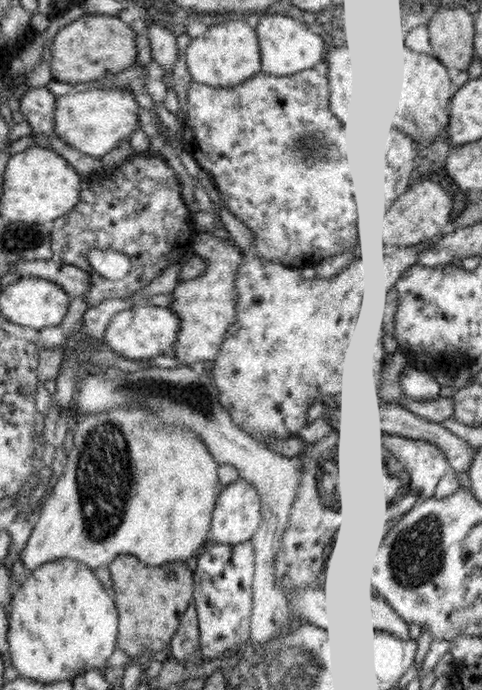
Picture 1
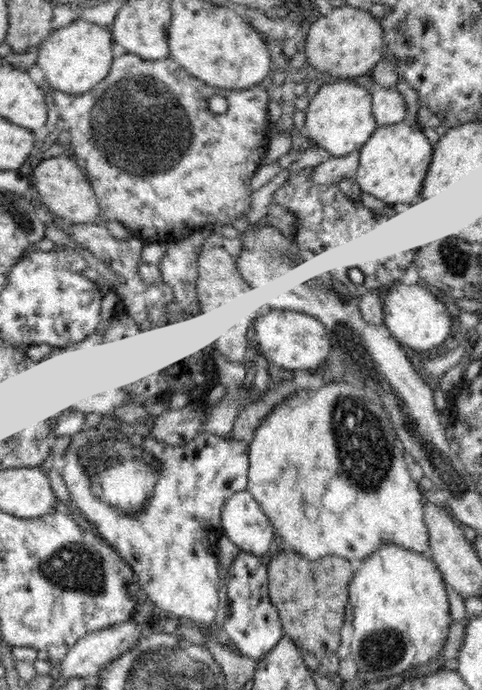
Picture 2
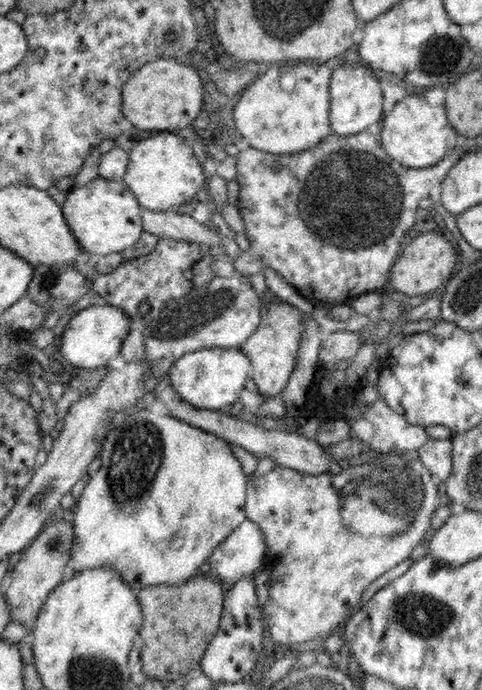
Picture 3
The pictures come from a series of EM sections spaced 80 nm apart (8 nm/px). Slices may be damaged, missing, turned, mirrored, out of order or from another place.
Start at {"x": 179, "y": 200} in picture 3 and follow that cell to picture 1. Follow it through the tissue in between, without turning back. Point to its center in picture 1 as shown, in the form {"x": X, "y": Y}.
{"x": 94, "y": 121}

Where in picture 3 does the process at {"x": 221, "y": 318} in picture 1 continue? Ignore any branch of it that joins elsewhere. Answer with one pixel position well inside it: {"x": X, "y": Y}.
{"x": 272, "y": 349}

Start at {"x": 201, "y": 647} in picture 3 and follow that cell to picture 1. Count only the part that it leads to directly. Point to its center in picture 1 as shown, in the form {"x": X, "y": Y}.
{"x": 150, "y": 602}

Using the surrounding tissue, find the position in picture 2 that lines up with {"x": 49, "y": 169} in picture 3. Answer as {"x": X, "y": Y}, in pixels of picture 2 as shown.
{"x": 442, "y": 110}

